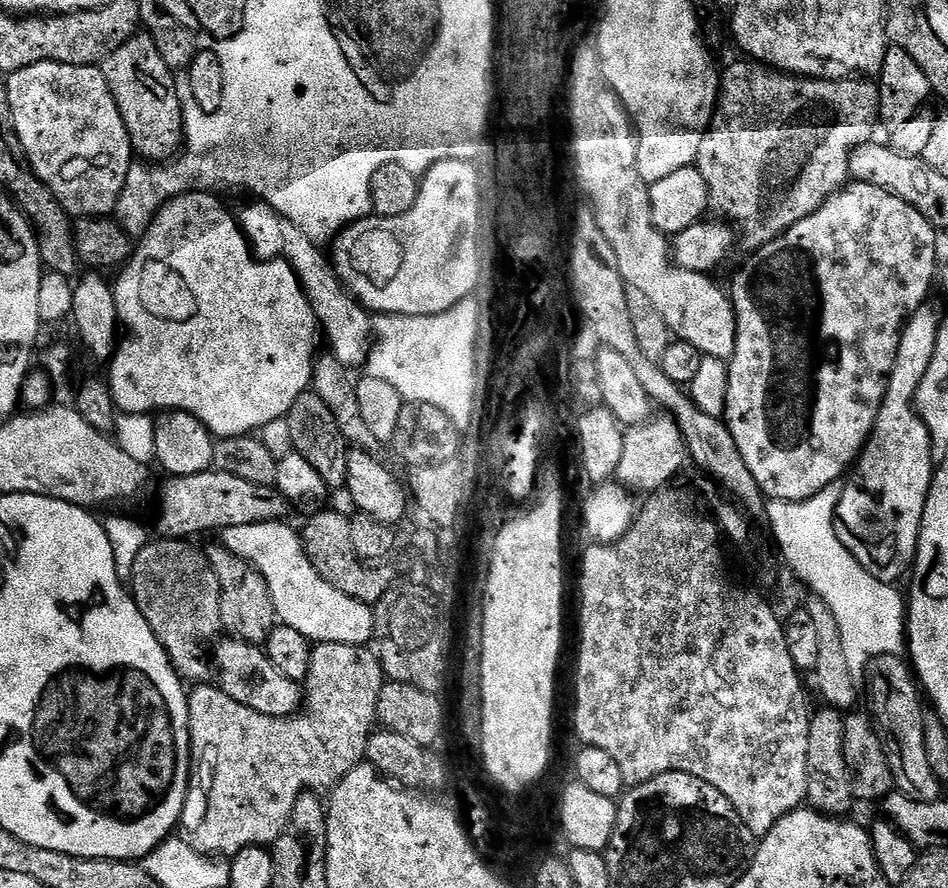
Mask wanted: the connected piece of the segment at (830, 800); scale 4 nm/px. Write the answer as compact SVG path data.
M820 706L811 713L810 746L806 746L806 766L808 767L807 807L824 813L825 816L844 818L849 815L854 797L852 795L852 779L846 766L846 758L842 747L844 735L844 716L841 709Z

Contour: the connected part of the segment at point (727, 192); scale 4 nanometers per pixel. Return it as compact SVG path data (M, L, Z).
M759 62L747 63L732 64L725 72L723 69L718 80L718 91L714 101L716 113L712 116L712 125L708 129L707 127L703 129L700 145L696 151L694 167L699 170L708 187L708 202L711 211L721 212L725 216L721 217L734 225L735 231L738 233L739 243L741 240L748 247L748 250L755 250L766 246L771 240L781 236L790 226L802 222L802 218L806 218L814 210L818 210L818 206L822 206L834 193L840 191L845 184L849 183L848 158L851 156L851 152L856 147L867 144L874 136L872 135L872 123L875 125L878 120L880 90L875 83L864 78L849 78L847 80L809 78L794 76Z

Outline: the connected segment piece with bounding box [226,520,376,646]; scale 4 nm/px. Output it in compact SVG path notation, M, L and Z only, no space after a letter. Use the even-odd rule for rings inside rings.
M271 520L261 524L251 524L250 526L234 526L227 529L227 547L232 549L232 553L248 561L262 579L268 584L268 589L274 602L277 621L302 634L307 640L316 644L359 644L367 645L373 639L376 630L376 613L373 605L363 604L361 600L351 600L342 590L330 586L326 578L314 570L308 555L304 553L304 543L299 531L296 532L288 525L288 522Z

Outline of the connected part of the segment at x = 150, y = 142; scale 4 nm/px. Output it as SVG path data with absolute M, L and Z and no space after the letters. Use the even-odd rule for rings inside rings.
M147 34L130 37L102 61L102 71L106 86L110 86L110 94L118 106L118 114L122 114L133 153L144 162L171 161L186 140L186 112L180 109L180 96L176 93L177 77L163 61L154 38Z

